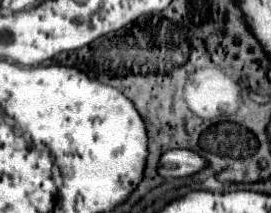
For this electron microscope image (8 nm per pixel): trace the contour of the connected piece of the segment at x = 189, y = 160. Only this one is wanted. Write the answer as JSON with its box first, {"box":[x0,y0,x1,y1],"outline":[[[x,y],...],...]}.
{"box":[160,149,208,179],"outline":[[[176,149],[176,151],[168,151],[162,155],[160,159],[160,175],[166,179],[174,179],[174,177],[188,177],[194,175],[198,171],[202,171],[208,165],[208,161],[204,157],[200,157],[194,151],[188,149]]]}

